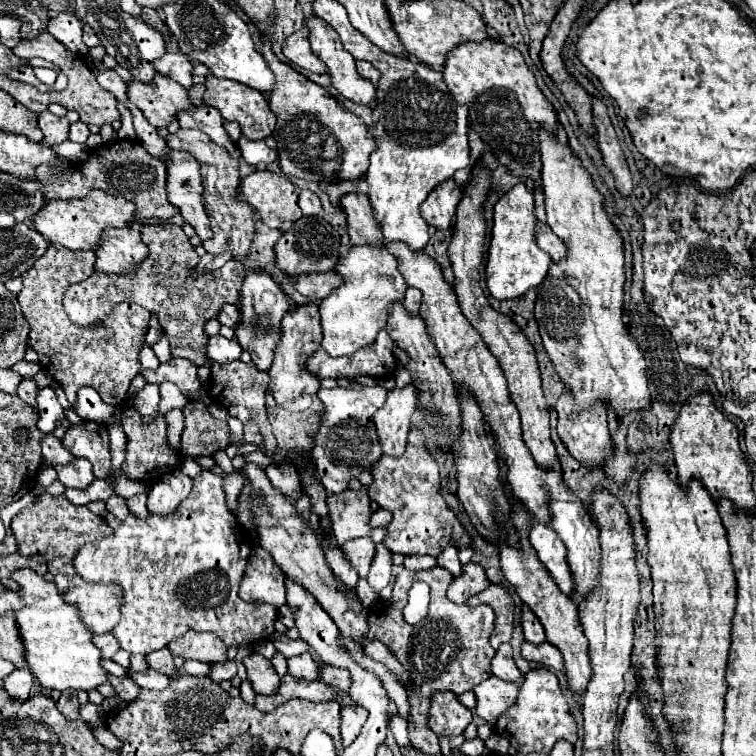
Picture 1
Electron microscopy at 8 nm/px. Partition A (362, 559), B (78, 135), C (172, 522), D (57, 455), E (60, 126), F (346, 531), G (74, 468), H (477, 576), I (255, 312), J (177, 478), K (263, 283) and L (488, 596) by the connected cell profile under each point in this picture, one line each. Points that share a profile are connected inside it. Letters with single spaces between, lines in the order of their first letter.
A
B
C
D
E
F
G
H
I K
J
L

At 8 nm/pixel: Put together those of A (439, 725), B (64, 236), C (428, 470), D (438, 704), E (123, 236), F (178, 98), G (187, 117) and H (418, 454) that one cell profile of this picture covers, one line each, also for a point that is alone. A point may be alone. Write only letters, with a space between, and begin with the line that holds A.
A D
B
C H
E
F
G

